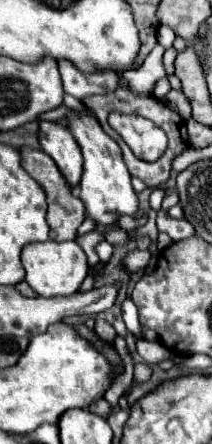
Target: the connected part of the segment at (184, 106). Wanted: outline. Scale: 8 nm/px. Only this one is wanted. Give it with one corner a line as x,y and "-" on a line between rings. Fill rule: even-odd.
171,90
166,97
159,98
159,101
169,105
169,107
176,111
184,121
191,118
191,105
182,91

